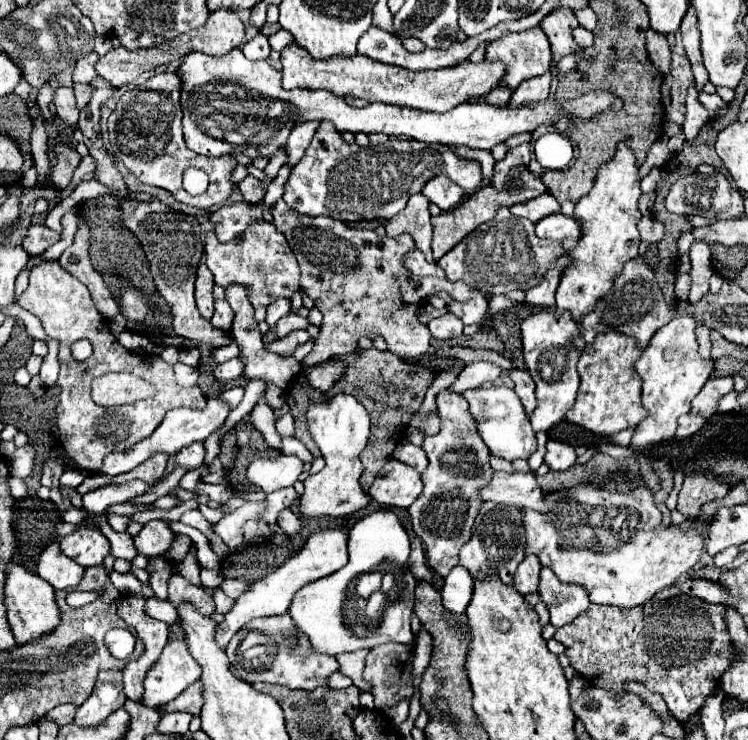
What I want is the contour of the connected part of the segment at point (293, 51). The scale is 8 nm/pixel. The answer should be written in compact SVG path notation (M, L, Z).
M291 44L281 52L281 64L283 64L283 88L309 88L309 90L329 90L335 96L355 96L365 98L369 102L383 102L383 104L395 104L395 106L407 106L415 110L427 110L427 112L447 112L457 104L469 102L471 98L487 96L493 88L499 86L499 82L505 76L503 62L489 62L483 60L479 64L473 64L471 60L463 60L463 64L455 64L455 68L441 68L441 70L407 70L393 64L379 64L377 60L371 60L367 56L355 54L351 58L347 56L333 56L327 60L317 60L311 54L307 54L305 48L299 48L299 44Z

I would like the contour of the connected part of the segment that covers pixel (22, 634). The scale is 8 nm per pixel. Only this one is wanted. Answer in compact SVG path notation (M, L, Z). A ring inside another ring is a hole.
M15 562L7 564L5 608L7 608L7 618L17 644L25 644L33 638L39 638L41 634L55 630L59 624L59 608L55 604L55 594L51 584L47 584L47 580L43 580L39 574L33 574Z

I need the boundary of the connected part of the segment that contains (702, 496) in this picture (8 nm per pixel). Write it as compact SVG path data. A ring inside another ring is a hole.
M693 472L685 476L683 488L679 492L679 502L677 510L687 518L687 520L697 520L701 516L701 506L723 498L729 492L729 484L707 474L707 472Z

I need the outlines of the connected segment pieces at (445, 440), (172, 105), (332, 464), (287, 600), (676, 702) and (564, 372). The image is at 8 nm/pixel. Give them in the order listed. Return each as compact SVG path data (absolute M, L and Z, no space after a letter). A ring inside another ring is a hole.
M443 390L437 394L437 408L441 430L423 442L423 450L429 458L429 466L421 474L425 488L409 506L409 514L413 532L423 540L429 566L445 578L451 568L457 566L459 548L471 538L471 526L483 504L477 490L489 482L493 468L489 466L489 448L483 444L475 420L471 420L467 400L461 394Z
M175 72L155 74L143 84L133 90L127 90L113 114L109 116L109 140L111 152L119 162L123 162L143 184L157 186L169 190L179 202L191 204L195 208L209 208L229 198L231 194L231 170L237 166L231 156L201 156L187 148L183 140L183 126L181 126L181 106L179 106L179 92L181 80ZM187 168L199 168L209 174L209 188L199 194L191 196L183 188L183 172Z
M337 392L333 398L325 400L325 402L315 402L315 404L309 406L307 424L309 424L309 434L313 438L313 442L319 446L319 450L321 450L327 464L321 472L311 474L305 480L305 492L301 496L299 512L305 514L305 516L311 516L311 518L317 518L317 516L335 516L335 518L339 518L339 516L355 514L357 510L365 508L369 504L371 496L365 494L361 490L361 484L359 484L359 478L363 472L360 453L365 449L367 438L369 438L369 414L363 408L363 404L359 400L355 400L353 396L345 394L345 392Z
M327 528L327 530L319 530L319 532L311 534L307 538L305 546L297 554L293 554L285 564L281 564L277 570L273 570L265 578L253 582L251 588L247 592L243 592L243 596L239 596L239 600L235 600L233 608L227 614L223 614L223 620L219 622L219 628L215 630L215 642L221 648L225 648L229 644L231 636L239 628L243 628L249 620L287 612L287 608L291 604L291 598L299 588L303 588L305 584L315 582L323 576L329 576L329 574L337 572L345 564L347 564L347 534L345 532Z
M685 594L667 600L647 600L647 604L641 604L639 608L611 608L589 604L589 608L571 624L557 628L555 640L559 640L567 648L571 666L591 686L603 688L615 696L623 696L629 694L625 690L627 682L639 682L649 692L659 694L673 718L677 718L679 722L687 722L689 716L703 706L705 696L719 686L719 680L731 662L731 638L727 632L725 606L707 604L705 600Z
M543 310L531 314L521 322L521 340L523 340L523 356L527 362L527 370L537 384L537 408L531 412L529 420L535 432L547 432L553 424L563 420L565 412L573 406L577 390L579 390L579 374L577 362L581 350L573 344L573 338L579 336L577 322L571 320L569 312L555 316L551 310Z

